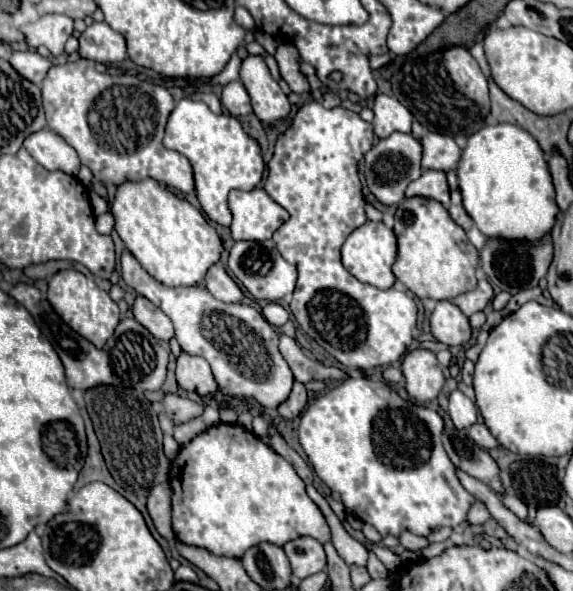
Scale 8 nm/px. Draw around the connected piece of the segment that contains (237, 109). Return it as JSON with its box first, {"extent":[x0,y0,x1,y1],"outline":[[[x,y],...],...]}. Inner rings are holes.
{"extent":[220,80,252,116],"outline":[[[240,80],[230,82],[224,86],[222,96],[220,96],[224,108],[232,114],[232,116],[246,116],[252,112],[252,104],[250,104],[250,96],[246,92],[246,88],[242,86]]]}

